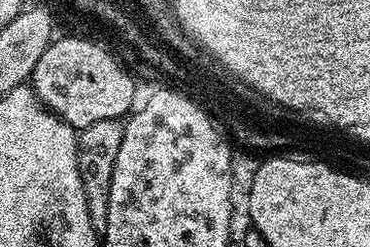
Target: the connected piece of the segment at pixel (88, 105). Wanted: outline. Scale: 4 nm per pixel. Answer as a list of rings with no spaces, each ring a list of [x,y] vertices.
[[[59,36],[52,40],[32,76],[32,88],[39,101],[75,131],[92,127],[100,119],[125,118],[136,105],[134,82],[135,78],[113,52],[86,37]]]

